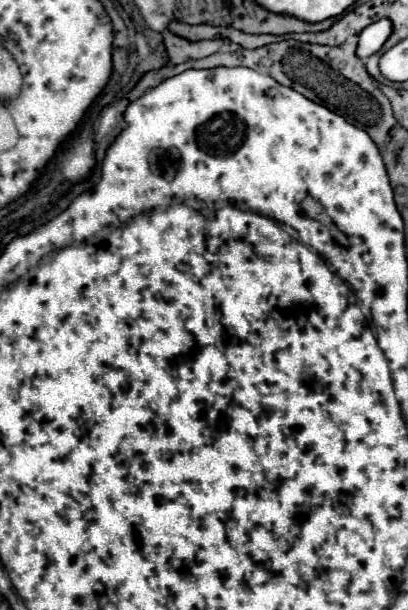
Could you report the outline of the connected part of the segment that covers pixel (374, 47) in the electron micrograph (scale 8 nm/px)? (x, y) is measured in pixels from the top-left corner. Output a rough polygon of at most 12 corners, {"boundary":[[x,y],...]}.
{"boundary":[[380,18],[360,32],[356,54],[376,54],[392,34],[392,22]]}

